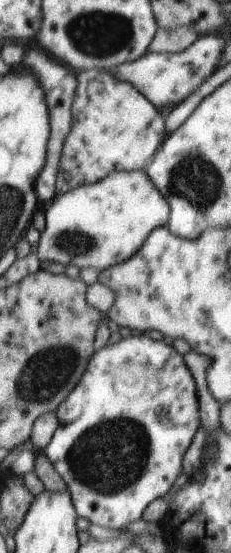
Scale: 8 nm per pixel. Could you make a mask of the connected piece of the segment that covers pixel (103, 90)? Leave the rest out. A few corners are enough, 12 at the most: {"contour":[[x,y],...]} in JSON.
{"contour":[[108,70],[77,73],[57,196],[143,170],[165,117]]}

